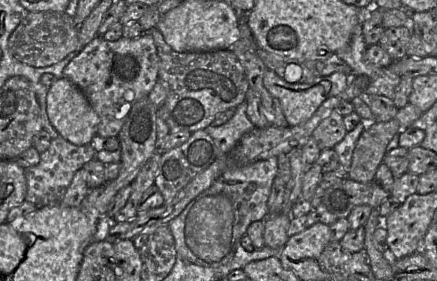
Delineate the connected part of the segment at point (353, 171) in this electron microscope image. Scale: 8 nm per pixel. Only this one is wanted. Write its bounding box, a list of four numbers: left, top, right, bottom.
[348,119,402,183]

